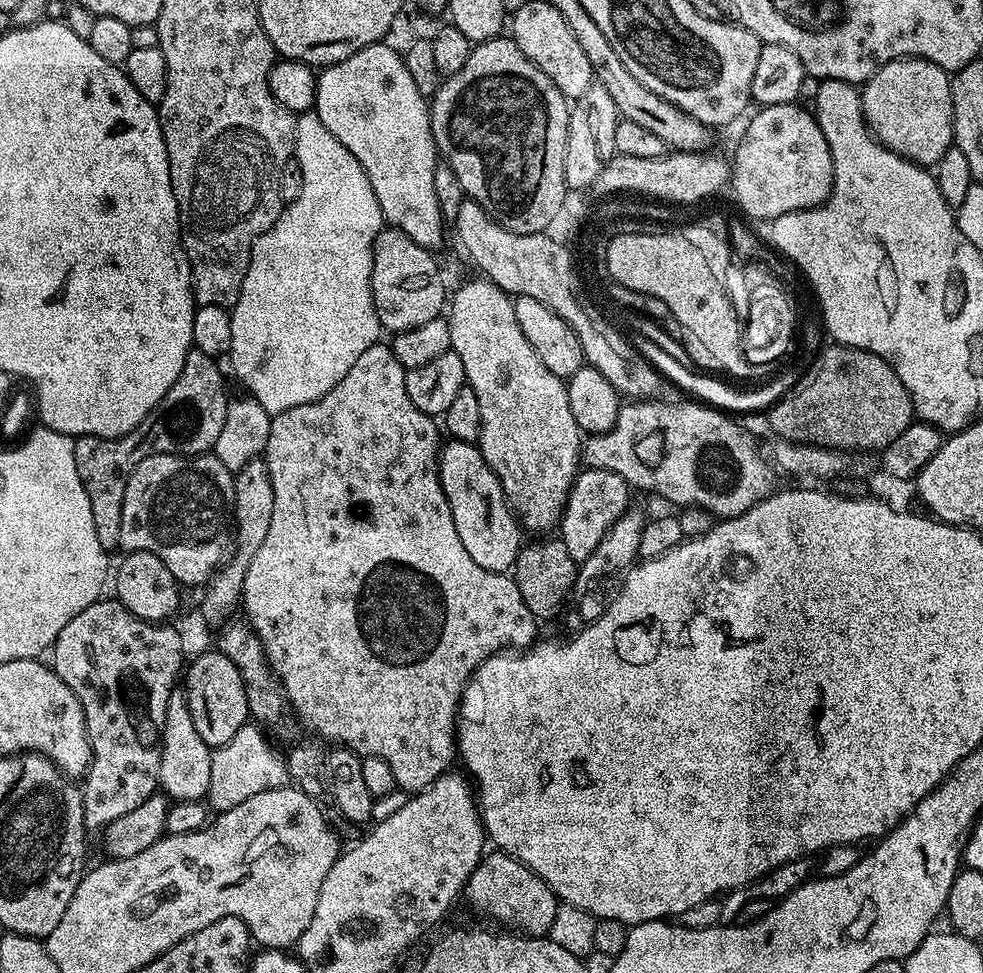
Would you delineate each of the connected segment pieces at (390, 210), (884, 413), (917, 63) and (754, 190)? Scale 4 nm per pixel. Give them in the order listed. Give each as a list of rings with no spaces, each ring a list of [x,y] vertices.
[[[381,42],[371,44],[354,54],[350,54],[350,58],[346,58],[342,62],[327,65],[316,78],[316,103],[314,111],[318,118],[322,118],[322,126],[326,126],[326,130],[330,130],[330,134],[334,134],[334,138],[338,138],[338,142],[342,142],[342,146],[346,146],[346,150],[350,150],[350,154],[354,154],[354,158],[358,158],[362,170],[366,170],[366,178],[370,178],[370,186],[374,186],[374,198],[378,198],[378,206],[384,215],[385,225],[397,228],[398,231],[406,234],[414,242],[418,242],[418,246],[422,246],[423,248],[437,250],[436,248],[442,247],[444,244],[446,221],[438,210],[438,197],[434,195],[434,170],[438,163],[438,153],[436,151],[436,143],[432,137],[430,104],[418,90],[418,86],[414,86],[414,78],[410,78],[410,70],[406,70],[403,55],[399,51],[396,53],[388,45],[388,42]]]
[[[835,342],[829,343],[829,348],[821,347],[815,355],[811,357],[812,365],[808,368],[808,373],[801,375],[797,379],[787,393],[777,400],[770,408],[767,409],[768,424],[777,433],[780,438],[795,440],[802,444],[817,444],[823,448],[837,448],[839,452],[867,452],[869,454],[879,453],[886,446],[890,446],[890,442],[894,442],[894,438],[898,438],[898,434],[902,434],[902,430],[906,430],[914,423],[914,413],[912,410],[912,399],[906,390],[906,386],[902,386],[902,378],[898,378],[898,374],[894,369],[886,363],[882,358],[878,358],[878,354],[867,352],[861,348],[854,348],[851,344],[838,344]]]
[[[901,58],[892,60],[888,64],[884,64],[873,74],[869,80],[865,80],[860,92],[860,101],[862,102],[862,110],[864,111],[864,121],[868,123],[868,128],[880,143],[885,144],[891,152],[898,154],[902,158],[912,160],[916,164],[925,166],[935,166],[942,158],[942,154],[946,154],[946,150],[953,147],[952,139],[952,81],[949,73],[938,67],[934,62],[929,60],[918,60],[915,58]]]
[[[796,102],[763,105],[756,110],[760,112],[753,114],[752,121],[744,128],[744,137],[736,144],[736,157],[730,160],[730,189],[745,217],[771,222],[782,214],[816,208],[832,193],[834,162],[826,134],[822,134],[815,115],[800,106]]]

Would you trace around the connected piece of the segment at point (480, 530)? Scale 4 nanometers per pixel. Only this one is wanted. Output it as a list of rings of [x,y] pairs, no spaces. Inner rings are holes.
[[[449,439],[441,447],[438,463],[442,494],[446,494],[446,502],[450,502],[454,527],[458,529],[458,538],[462,538],[462,546],[466,546],[470,558],[474,558],[474,562],[478,562],[482,570],[507,573],[515,569],[522,547],[522,525],[508,505],[502,482],[498,482],[494,470],[486,466],[486,458],[482,458],[479,447]]]

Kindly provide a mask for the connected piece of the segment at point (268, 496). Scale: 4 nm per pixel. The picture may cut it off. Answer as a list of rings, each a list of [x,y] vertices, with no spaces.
[[[257,458],[246,462],[240,472],[235,473],[234,494],[236,495],[236,511],[234,513],[234,547],[232,557],[221,564],[216,572],[203,585],[200,596],[200,612],[208,624],[223,626],[229,623],[232,611],[237,611],[244,594],[246,570],[250,570],[250,562],[254,562],[254,554],[258,554],[258,546],[266,539],[270,530],[270,518],[274,518],[274,492],[268,477],[268,468],[263,459]]]

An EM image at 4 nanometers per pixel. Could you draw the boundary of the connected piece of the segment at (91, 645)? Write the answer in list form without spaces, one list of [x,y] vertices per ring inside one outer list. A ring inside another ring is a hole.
[[[101,598],[86,606],[78,618],[70,618],[51,646],[50,667],[62,682],[66,682],[66,686],[70,686],[70,690],[74,690],[84,711],[84,725],[92,751],[92,760],[82,780],[85,829],[102,830],[116,818],[122,818],[122,814],[130,814],[130,810],[142,806],[142,802],[157,791],[160,782],[160,734],[164,730],[168,694],[175,685],[172,683],[175,680],[177,683],[185,663],[184,640],[168,627],[172,626],[130,614],[130,610],[115,598]]]

